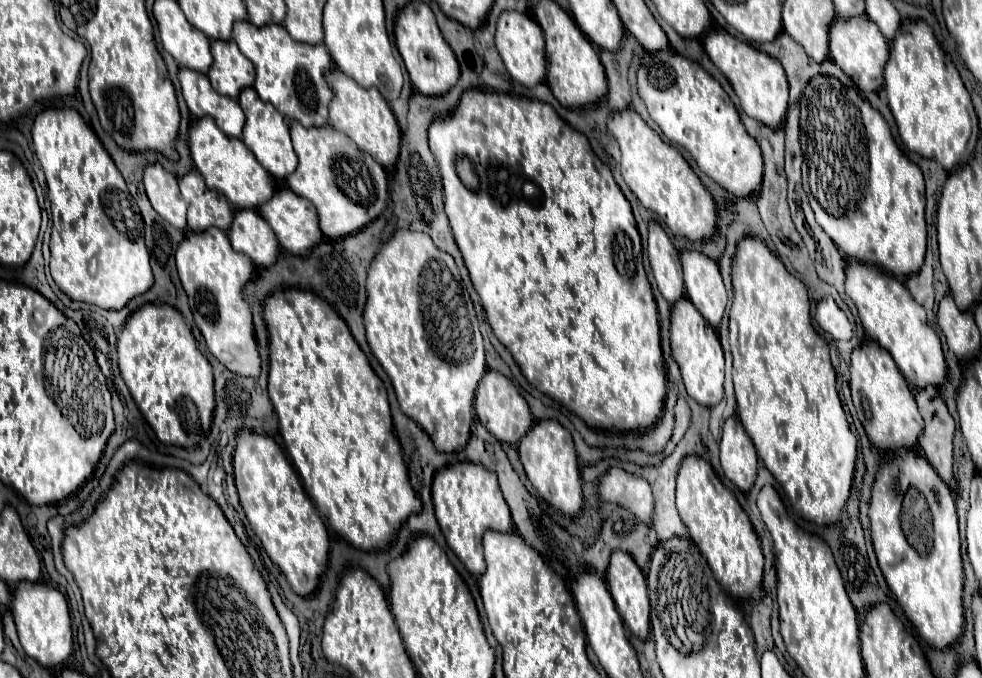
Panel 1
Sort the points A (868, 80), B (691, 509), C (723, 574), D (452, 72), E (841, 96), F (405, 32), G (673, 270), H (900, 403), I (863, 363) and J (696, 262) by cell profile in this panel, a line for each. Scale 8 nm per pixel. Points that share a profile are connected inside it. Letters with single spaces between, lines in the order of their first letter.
A
B C
D F
E
G
H I
J

